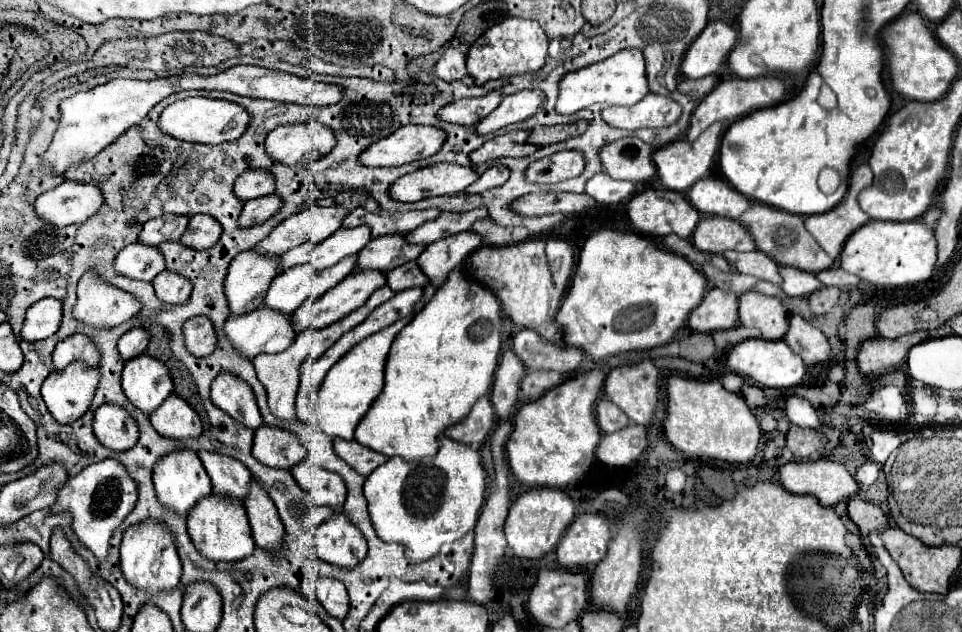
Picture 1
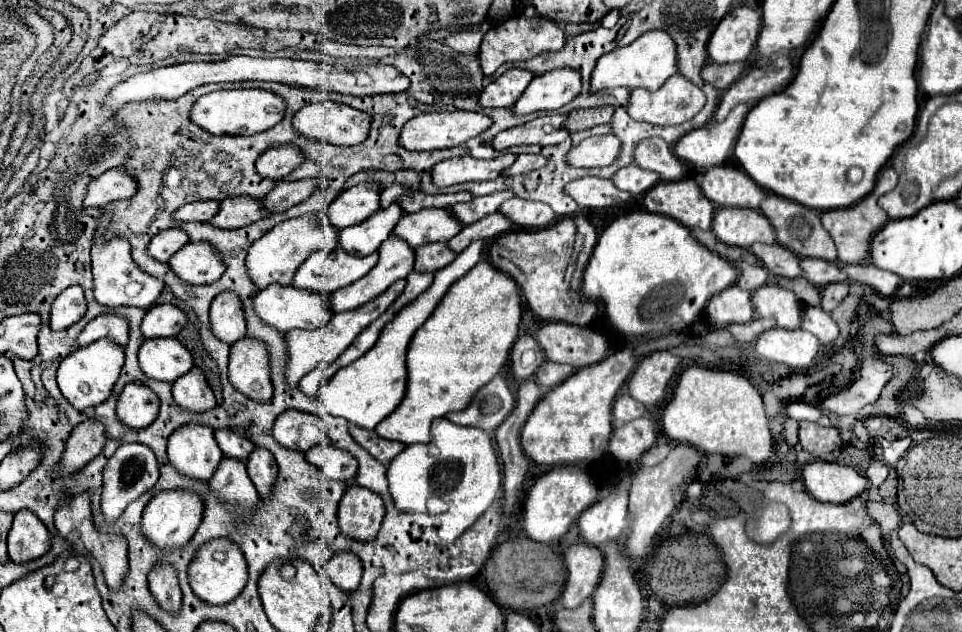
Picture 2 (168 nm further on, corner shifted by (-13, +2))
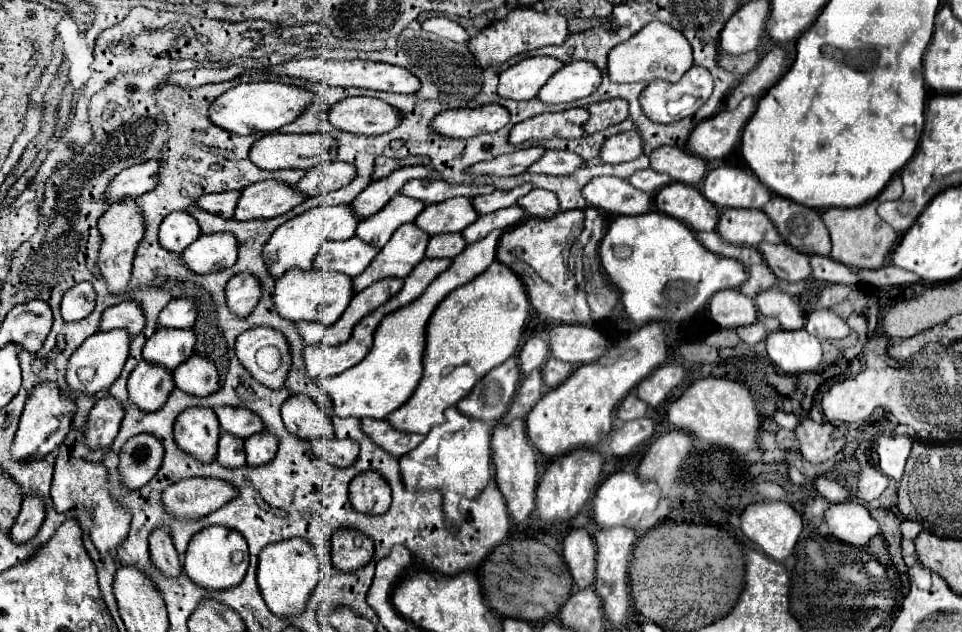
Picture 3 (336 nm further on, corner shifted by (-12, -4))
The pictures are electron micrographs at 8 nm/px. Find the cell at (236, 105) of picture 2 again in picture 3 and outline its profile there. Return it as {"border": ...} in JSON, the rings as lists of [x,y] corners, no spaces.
{"border":[[[248,82],[248,84],[238,84],[218,96],[210,104],[210,120],[218,128],[224,128],[226,132],[238,134],[238,136],[248,136],[254,132],[276,132],[284,124],[290,124],[312,100],[312,92],[280,84],[280,82]]]}

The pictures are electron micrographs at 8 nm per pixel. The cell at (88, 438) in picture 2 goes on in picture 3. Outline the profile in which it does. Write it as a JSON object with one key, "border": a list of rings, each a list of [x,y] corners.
{"border":[[[100,398],[86,420],[84,444],[88,444],[92,450],[108,450],[118,434],[122,418],[124,410],[114,398]]]}

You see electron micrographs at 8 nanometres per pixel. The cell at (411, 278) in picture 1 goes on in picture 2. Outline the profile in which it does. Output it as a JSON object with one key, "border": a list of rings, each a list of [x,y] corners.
{"border":[[[431,242],[415,250],[415,270],[417,272],[437,272],[455,260],[455,252],[447,242]]]}

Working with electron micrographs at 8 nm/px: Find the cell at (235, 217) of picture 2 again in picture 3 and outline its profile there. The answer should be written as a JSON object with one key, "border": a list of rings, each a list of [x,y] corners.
{"border":[[[276,180],[256,182],[242,190],[238,206],[234,210],[236,220],[270,220],[290,212],[304,200],[304,194],[296,192]]]}

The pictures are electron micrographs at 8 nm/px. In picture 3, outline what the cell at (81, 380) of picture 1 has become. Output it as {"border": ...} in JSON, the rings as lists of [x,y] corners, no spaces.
{"border":[[[110,330],[110,332],[96,332],[84,340],[84,344],[72,354],[66,370],[68,388],[74,392],[82,392],[86,396],[100,398],[120,376],[130,348],[130,336],[126,330]]]}

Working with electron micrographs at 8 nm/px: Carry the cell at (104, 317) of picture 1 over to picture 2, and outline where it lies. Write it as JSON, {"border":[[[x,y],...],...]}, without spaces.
{"border":[[[103,212],[101,214],[101,222],[97,226],[95,232],[95,242],[91,246],[91,262],[93,262],[93,278],[95,278],[95,300],[103,302],[105,306],[121,306],[121,304],[129,304],[129,306],[139,306],[139,308],[151,308],[157,300],[157,296],[161,294],[165,282],[149,276],[147,272],[143,272],[131,258],[131,244],[121,238],[121,236],[111,236],[105,238],[107,226],[111,222],[111,214]]]}

